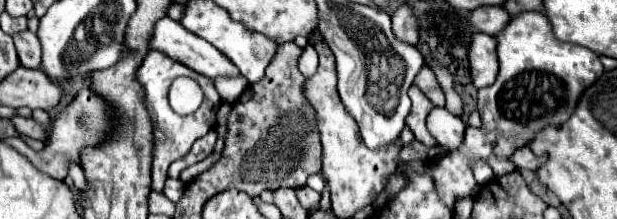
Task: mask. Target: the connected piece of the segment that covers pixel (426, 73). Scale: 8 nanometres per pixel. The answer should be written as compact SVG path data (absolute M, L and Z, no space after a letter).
M423 65L423 69L417 73L413 85L417 85L437 107L445 107L445 95L441 91L441 87L437 83L437 77L435 77L435 73L433 73L431 67Z

